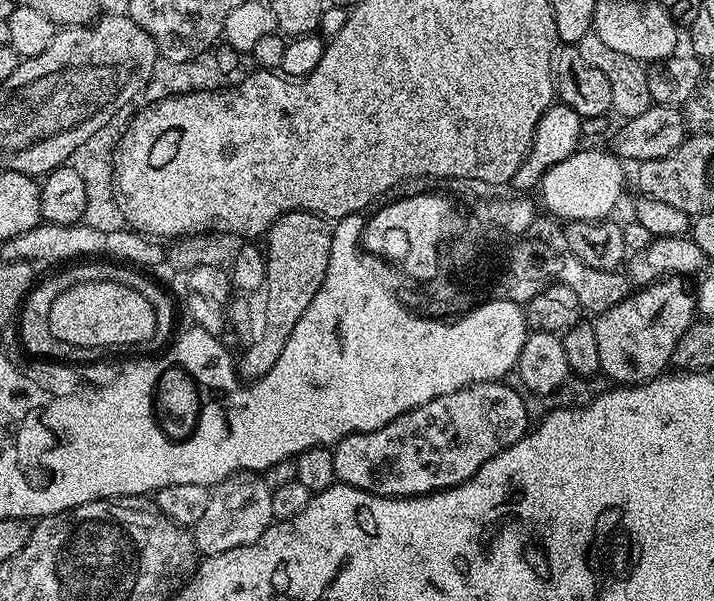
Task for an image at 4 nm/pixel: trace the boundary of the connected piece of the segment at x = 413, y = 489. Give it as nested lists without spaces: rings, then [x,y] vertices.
[[[487,380],[442,394],[369,432],[355,432],[334,445],[337,481],[375,496],[429,496],[471,478],[490,458],[529,431],[528,408],[508,382]]]

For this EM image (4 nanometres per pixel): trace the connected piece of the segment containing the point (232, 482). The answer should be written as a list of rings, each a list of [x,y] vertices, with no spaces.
[[[237,472],[229,480],[211,489],[206,511],[191,529],[196,539],[196,550],[201,557],[226,554],[238,546],[250,546],[262,538],[264,531],[273,524],[272,489],[266,486],[263,475],[255,472]]]

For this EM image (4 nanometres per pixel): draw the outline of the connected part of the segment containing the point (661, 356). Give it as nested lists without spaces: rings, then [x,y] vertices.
[[[665,276],[663,280],[656,280],[652,284],[629,291],[625,300],[610,306],[610,310],[601,312],[595,317],[600,372],[609,381],[620,386],[642,384],[645,380],[652,380],[661,375],[671,365],[674,346],[678,346],[678,338],[686,334],[686,330],[693,324],[697,315],[696,297],[693,289],[691,287],[688,289],[688,284],[689,281],[683,276]]]

